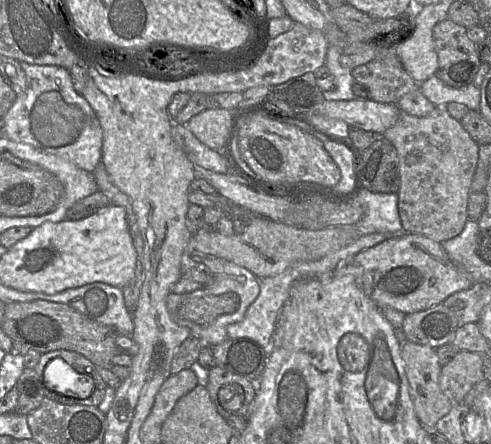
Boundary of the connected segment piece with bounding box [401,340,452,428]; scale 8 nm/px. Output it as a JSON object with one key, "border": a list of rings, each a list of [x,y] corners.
{"border":[[[406,340],[402,343],[401,356],[405,363],[405,372],[409,382],[415,413],[424,427],[435,428],[437,422],[452,408],[452,403],[439,386],[442,366],[440,365],[436,350],[431,346]]]}

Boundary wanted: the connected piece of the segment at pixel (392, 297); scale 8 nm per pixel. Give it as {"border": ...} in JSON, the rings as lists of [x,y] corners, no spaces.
{"border":[[[402,233],[395,235],[374,247],[359,252],[354,260],[363,268],[361,278],[357,284],[364,293],[372,299],[378,307],[391,307],[405,314],[427,310],[443,303],[450,295],[470,288],[474,283],[471,275],[462,271],[450,259],[442,244],[426,236],[416,233]]]}

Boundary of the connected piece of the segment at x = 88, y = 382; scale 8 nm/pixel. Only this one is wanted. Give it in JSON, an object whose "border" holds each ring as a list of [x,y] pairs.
{"border":[[[56,359],[46,366],[42,382],[48,390],[76,399],[86,399],[94,390],[91,376],[76,372],[61,359]]]}

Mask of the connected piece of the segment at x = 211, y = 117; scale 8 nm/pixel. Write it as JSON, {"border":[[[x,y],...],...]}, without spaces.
{"border":[[[224,108],[205,109],[184,125],[203,144],[216,151],[222,151],[231,133],[234,116],[232,111]]]}

